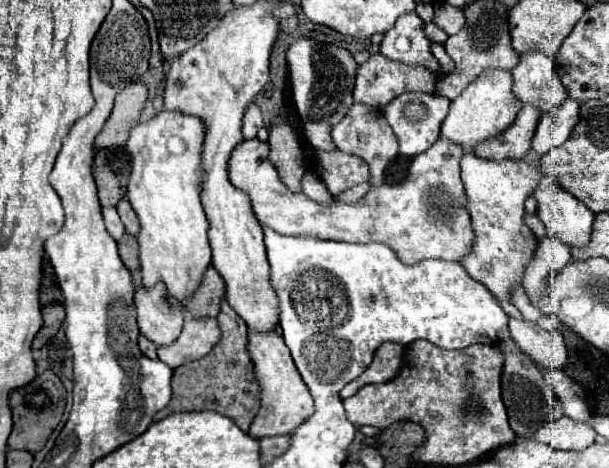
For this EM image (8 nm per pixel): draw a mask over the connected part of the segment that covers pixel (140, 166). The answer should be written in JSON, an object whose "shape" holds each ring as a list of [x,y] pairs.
{"shape":[[[158,112],[148,122],[132,126],[126,150],[132,156],[126,198],[138,222],[138,252],[144,286],[162,280],[168,294],[184,302],[192,294],[212,262],[208,242],[208,220],[200,204],[200,150],[204,144],[204,124],[180,112]]]}

